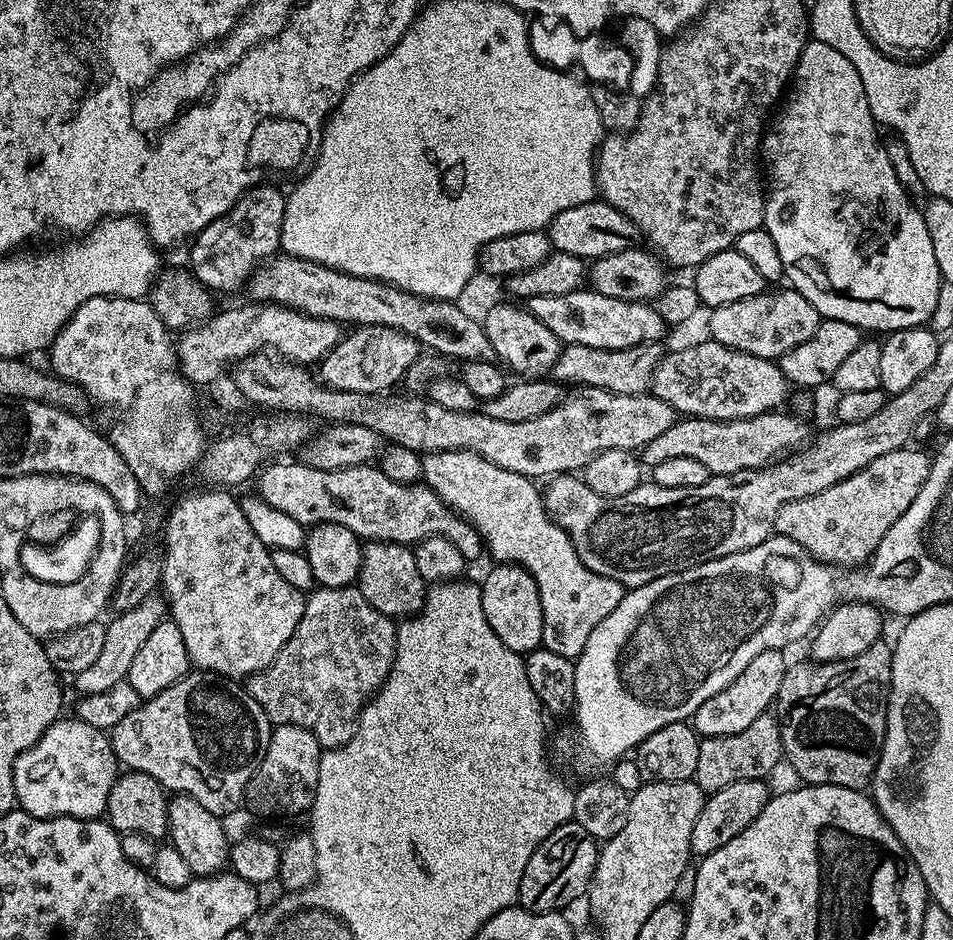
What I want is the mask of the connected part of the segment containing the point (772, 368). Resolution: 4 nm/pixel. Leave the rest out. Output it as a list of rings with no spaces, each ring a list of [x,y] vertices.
[[[704,338],[701,344],[688,344],[677,352],[665,351],[652,374],[650,389],[651,395],[669,404],[677,413],[702,420],[745,420],[763,412],[779,409],[788,391],[790,385],[784,379],[777,361],[727,348],[711,338]]]

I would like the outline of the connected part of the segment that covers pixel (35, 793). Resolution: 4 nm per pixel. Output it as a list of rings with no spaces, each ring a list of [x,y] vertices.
[[[61,718],[53,722],[42,738],[38,738],[38,742],[14,762],[12,778],[16,803],[32,816],[73,816],[79,820],[95,820],[108,811],[110,790],[118,775],[118,761],[109,733],[79,718],[71,719]]]

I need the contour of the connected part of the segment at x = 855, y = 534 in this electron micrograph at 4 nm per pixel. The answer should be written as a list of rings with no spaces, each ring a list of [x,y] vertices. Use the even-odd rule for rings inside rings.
[[[905,446],[890,454],[882,454],[878,458],[874,458],[874,462],[870,462],[862,470],[858,470],[845,480],[838,481],[834,486],[813,496],[786,502],[776,515],[775,531],[781,536],[798,542],[821,564],[827,566],[837,566],[836,564],[863,566],[867,564],[871,560],[872,552],[878,546],[878,542],[882,542],[886,530],[890,530],[890,526],[894,526],[894,522],[898,522],[898,518],[902,514],[906,514],[910,502],[914,502],[914,498],[918,498],[918,490],[922,490],[928,477],[929,453],[919,452],[918,449],[912,447]]]

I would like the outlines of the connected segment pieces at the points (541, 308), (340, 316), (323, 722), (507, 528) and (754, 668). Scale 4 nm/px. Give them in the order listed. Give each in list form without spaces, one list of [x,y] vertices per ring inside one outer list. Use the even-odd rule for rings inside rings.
[[[581,290],[557,296],[539,296],[527,301],[529,312],[548,327],[561,345],[577,344],[595,348],[629,348],[639,344],[655,344],[663,341],[666,325],[651,303],[643,300],[619,300],[606,298],[591,290]]]
[[[277,254],[256,268],[250,276],[251,286],[251,299],[256,302],[278,304],[306,316],[334,320],[344,326],[385,324],[405,332],[425,349],[433,348],[444,356],[453,356],[457,362],[481,360],[497,363],[496,351],[494,346],[490,346],[490,338],[486,338],[483,323],[468,317],[456,302],[450,300],[431,300],[410,294],[398,286],[387,284],[385,280],[351,276],[313,260],[287,254]]]
[[[317,587],[305,599],[302,618],[294,626],[294,634],[278,650],[274,662],[261,672],[247,677],[248,693],[266,710],[273,725],[293,724],[312,729],[318,738],[321,749],[341,748],[356,732],[360,712],[365,704],[384,685],[388,672],[396,657],[396,629],[393,617],[383,616],[360,593],[359,587],[322,588]]]
[[[466,449],[429,452],[420,461],[423,483],[444,499],[454,512],[474,525],[493,561],[520,564],[534,578],[542,602],[542,644],[554,654],[579,656],[594,626],[622,602],[624,585],[614,578],[594,574],[578,558],[570,538],[544,509],[541,489],[514,470],[502,470]]]
[[[781,649],[762,650],[758,658],[750,661],[750,666],[730,682],[714,698],[706,698],[702,706],[698,706],[696,713],[690,718],[690,723],[696,730],[696,735],[703,738],[705,736],[725,736],[726,734],[742,734],[754,718],[765,715],[775,705],[778,689],[782,686],[782,678],[786,670],[790,667],[789,661],[784,661],[785,653]]]

